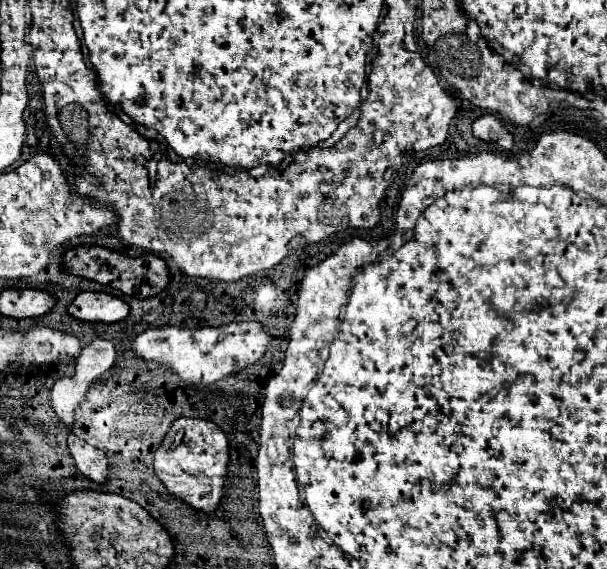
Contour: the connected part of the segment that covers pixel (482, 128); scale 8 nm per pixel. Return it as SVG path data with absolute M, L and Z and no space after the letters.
M484 114L484 116L476 118L472 128L474 128L474 136L482 141L495 142L506 150L512 148L514 140L512 140L510 132L504 128L504 124L494 114Z

